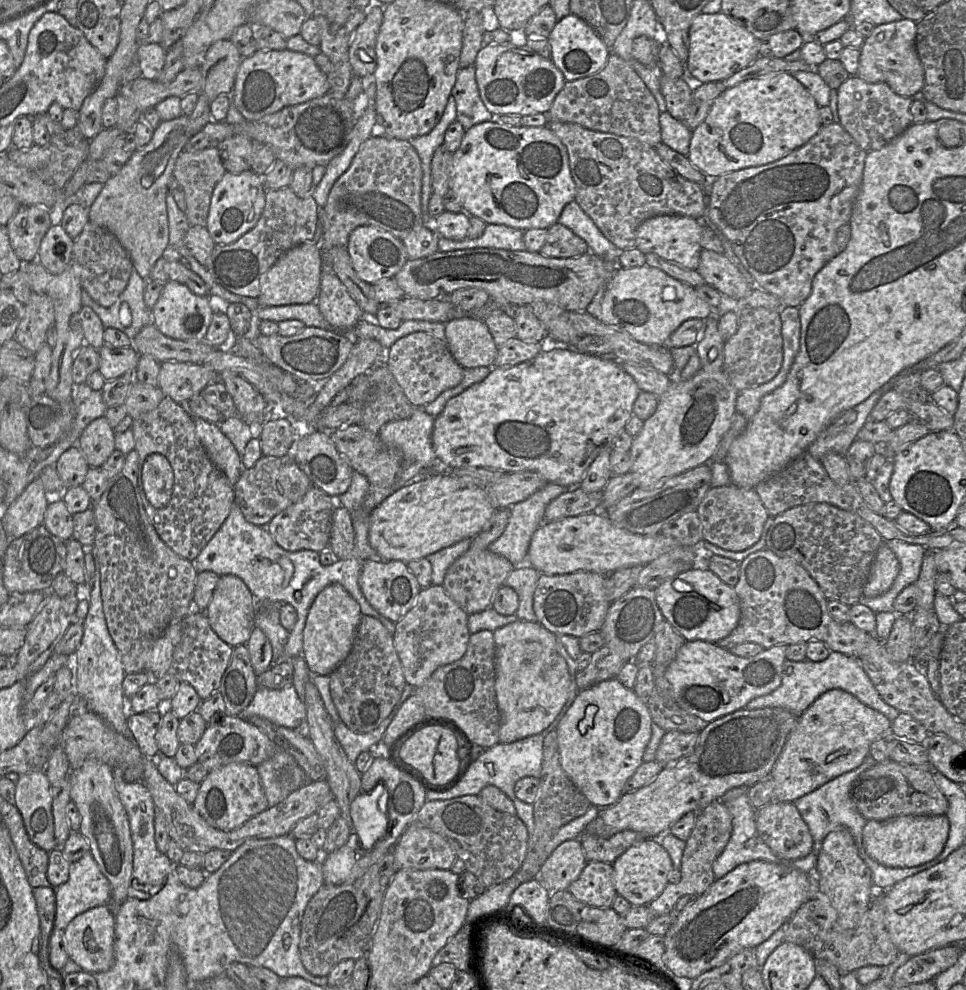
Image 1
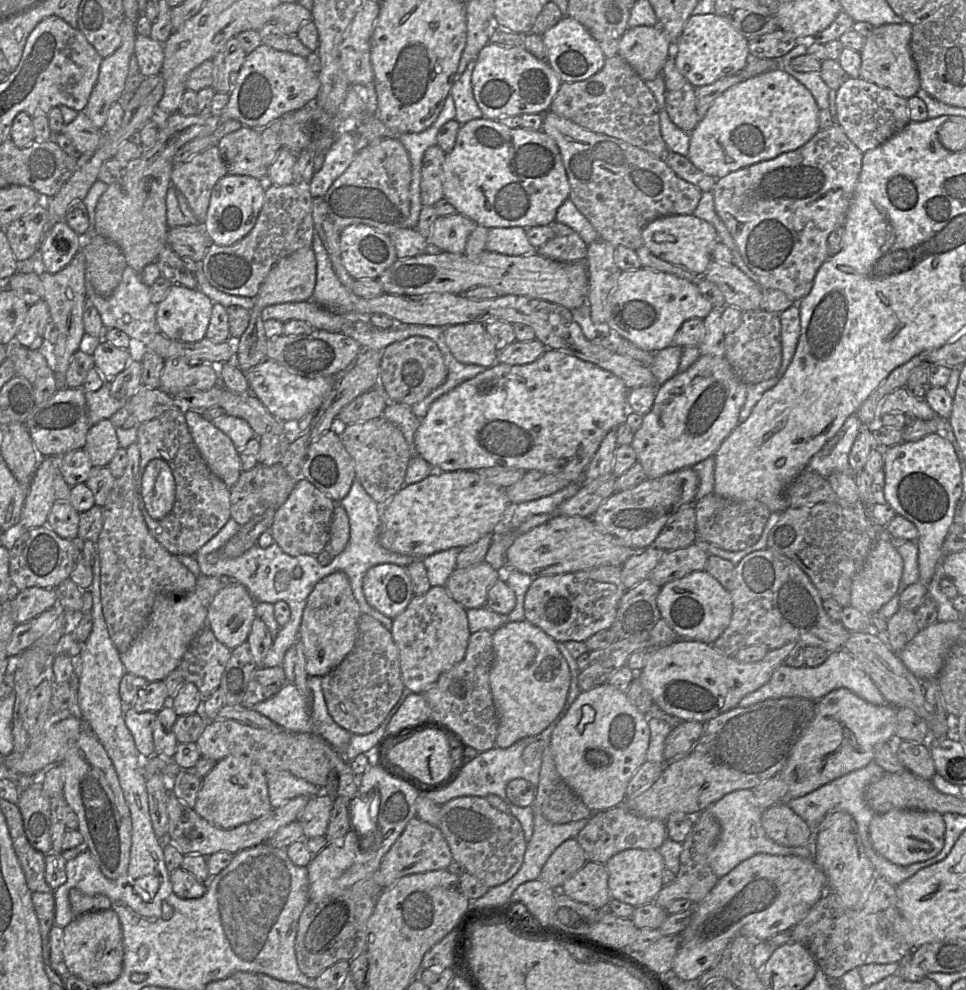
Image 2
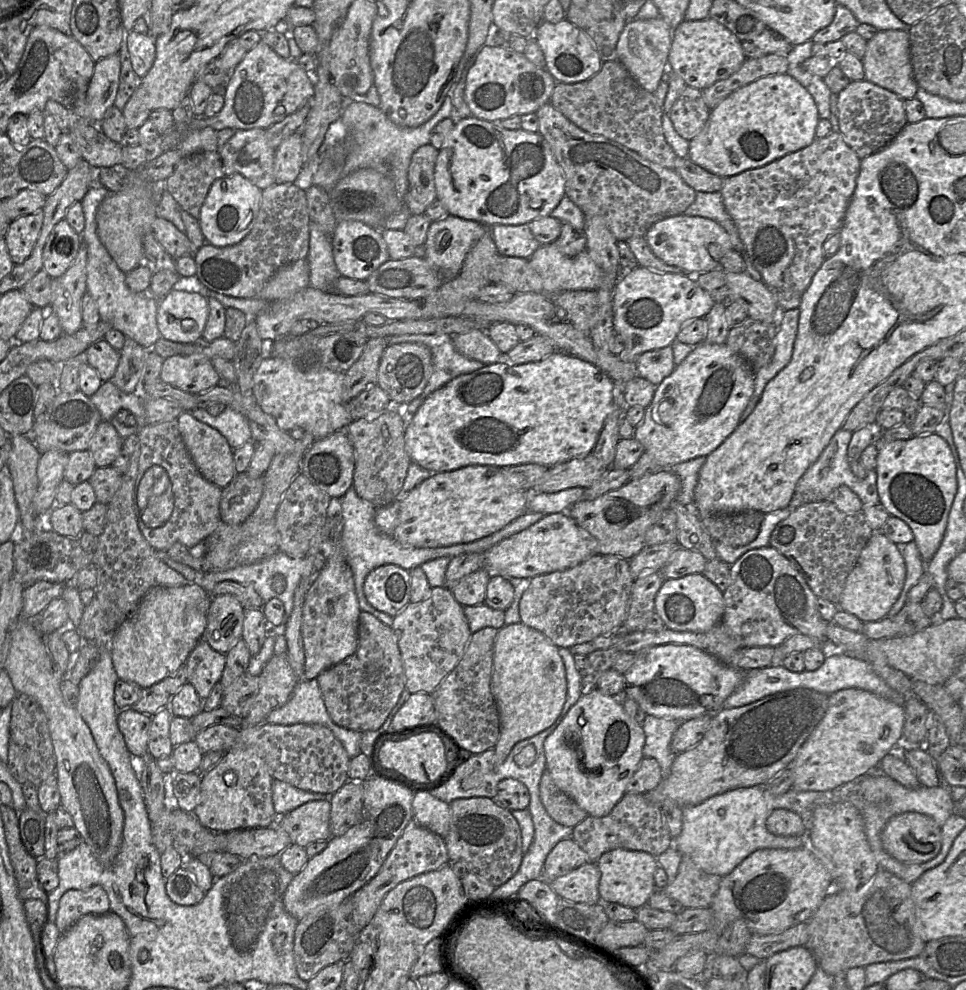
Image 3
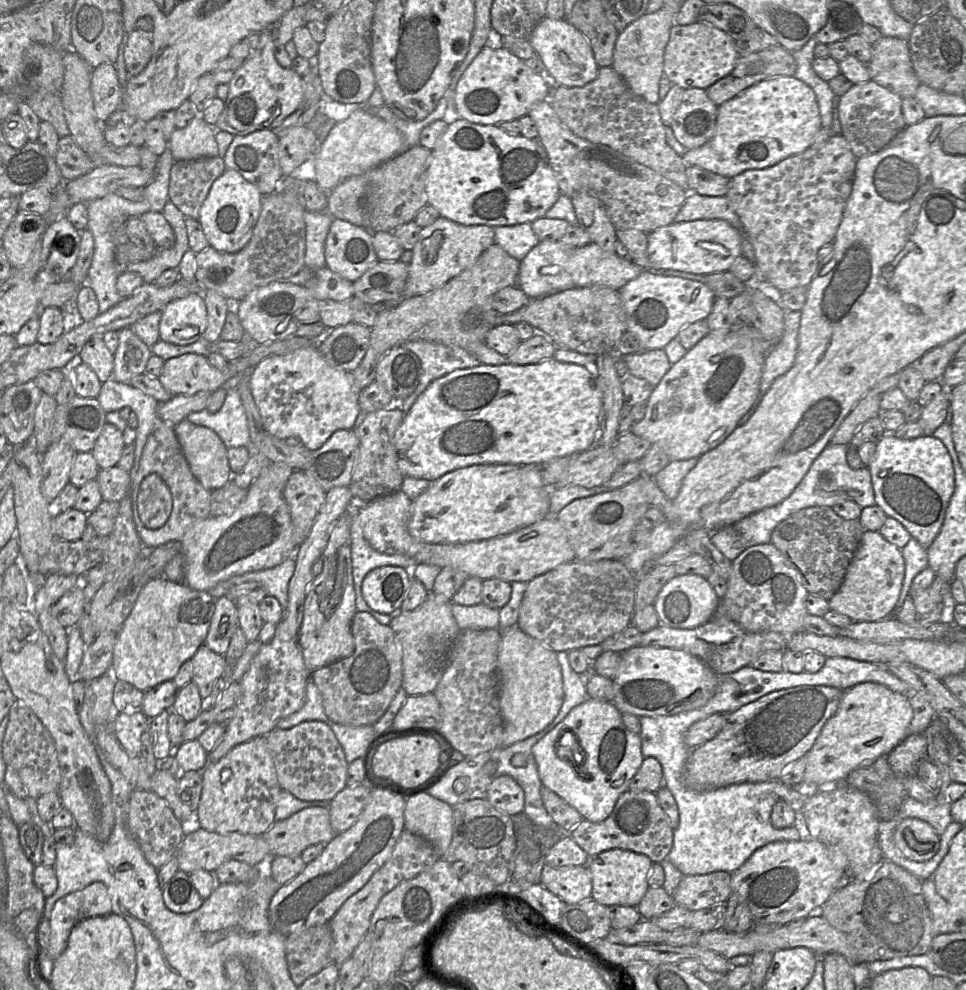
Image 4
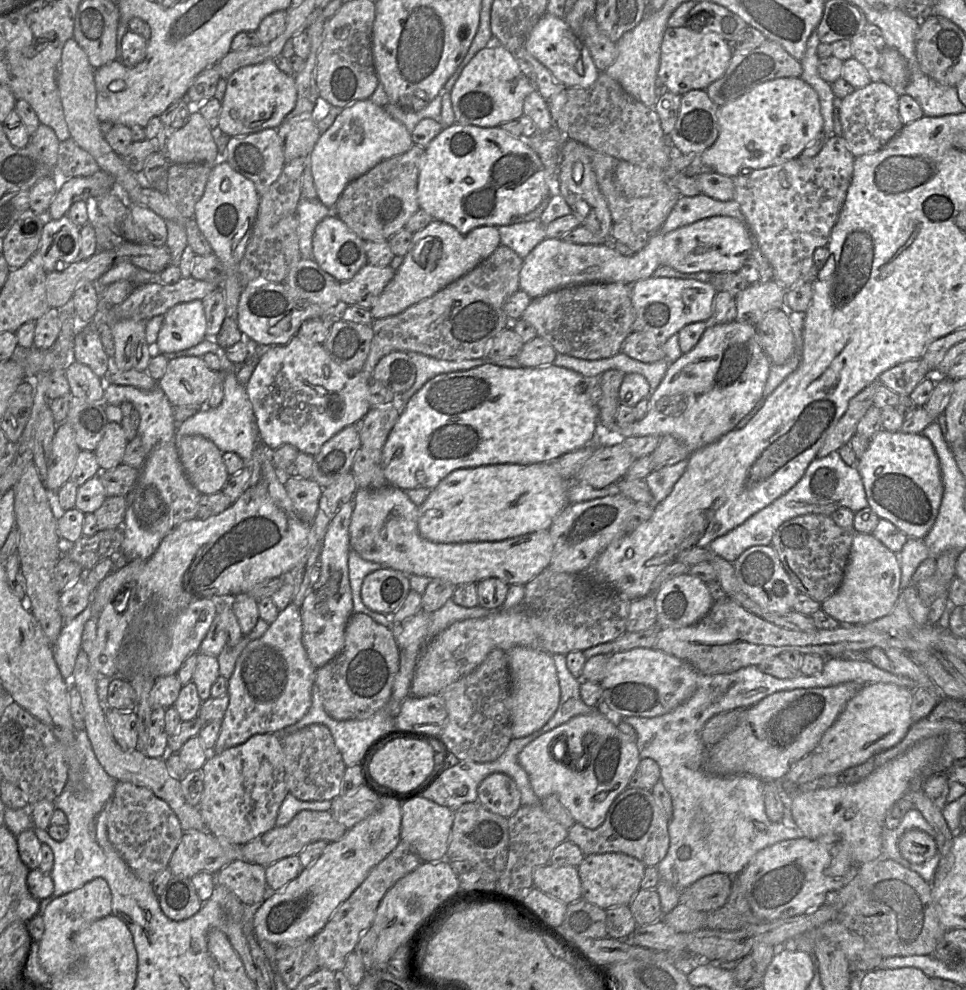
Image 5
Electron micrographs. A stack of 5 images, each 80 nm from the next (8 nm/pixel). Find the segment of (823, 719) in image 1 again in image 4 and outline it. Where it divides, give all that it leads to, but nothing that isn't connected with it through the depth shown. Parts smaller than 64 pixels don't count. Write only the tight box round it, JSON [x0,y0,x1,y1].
[804,682,912,788]

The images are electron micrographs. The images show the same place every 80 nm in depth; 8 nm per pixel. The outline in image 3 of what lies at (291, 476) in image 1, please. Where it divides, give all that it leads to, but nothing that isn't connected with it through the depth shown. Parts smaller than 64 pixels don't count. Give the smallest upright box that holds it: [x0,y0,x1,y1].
[219,472,263,525]

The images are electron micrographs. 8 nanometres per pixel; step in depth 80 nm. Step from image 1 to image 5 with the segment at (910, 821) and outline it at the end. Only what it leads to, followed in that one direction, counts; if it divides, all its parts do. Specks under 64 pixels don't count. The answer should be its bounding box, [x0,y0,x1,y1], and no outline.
[898,829,937,863]

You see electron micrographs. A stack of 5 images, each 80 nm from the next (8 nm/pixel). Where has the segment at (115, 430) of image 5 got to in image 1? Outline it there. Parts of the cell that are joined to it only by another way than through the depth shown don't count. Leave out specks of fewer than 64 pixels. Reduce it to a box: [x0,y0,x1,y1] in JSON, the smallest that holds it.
[78,416,115,467]

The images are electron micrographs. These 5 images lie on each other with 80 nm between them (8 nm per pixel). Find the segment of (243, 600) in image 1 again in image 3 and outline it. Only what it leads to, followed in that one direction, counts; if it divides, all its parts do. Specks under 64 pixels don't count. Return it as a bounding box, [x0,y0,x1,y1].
[203,595,244,654]

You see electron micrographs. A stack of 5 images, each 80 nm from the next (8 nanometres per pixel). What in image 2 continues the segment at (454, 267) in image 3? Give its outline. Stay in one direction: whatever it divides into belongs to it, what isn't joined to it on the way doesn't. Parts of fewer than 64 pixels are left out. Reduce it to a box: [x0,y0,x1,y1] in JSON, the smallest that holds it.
[429,213,478,253]

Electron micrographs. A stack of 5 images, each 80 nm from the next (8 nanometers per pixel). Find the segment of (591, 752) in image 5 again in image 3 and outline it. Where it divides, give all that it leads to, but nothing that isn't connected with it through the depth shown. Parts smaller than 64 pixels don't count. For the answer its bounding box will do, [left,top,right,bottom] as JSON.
[544,688,644,817]

